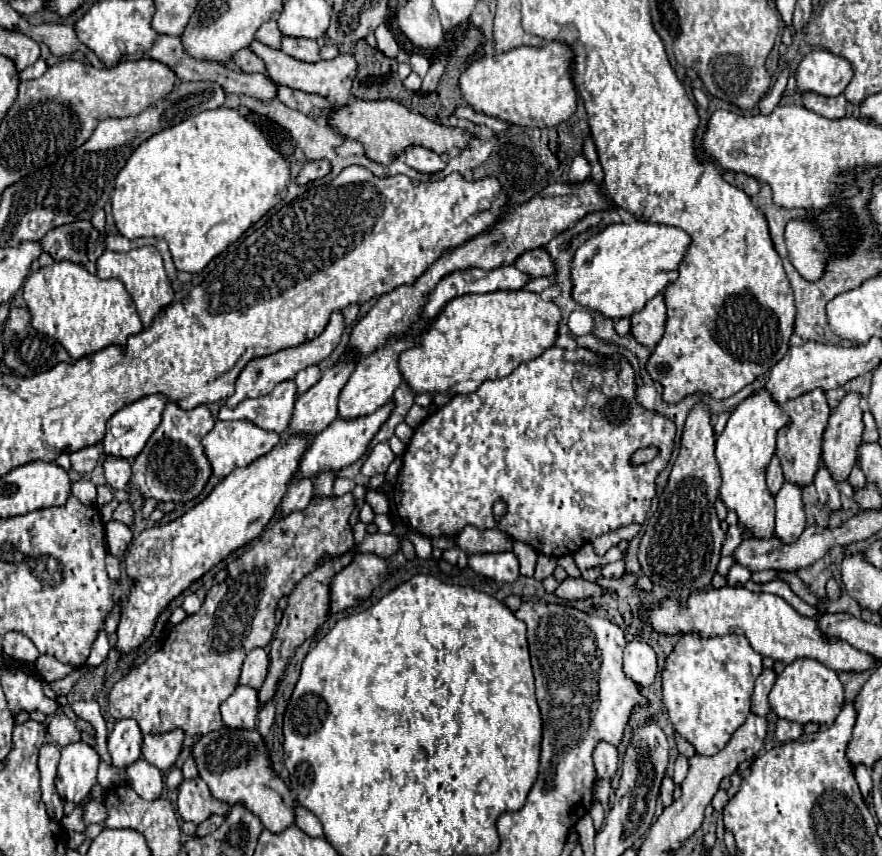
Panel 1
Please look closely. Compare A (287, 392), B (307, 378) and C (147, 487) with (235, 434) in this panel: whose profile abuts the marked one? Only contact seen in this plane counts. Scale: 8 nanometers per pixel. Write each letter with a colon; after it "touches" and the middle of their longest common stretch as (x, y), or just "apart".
A: touches (254, 423)
B: apart
C: touches (205, 451)

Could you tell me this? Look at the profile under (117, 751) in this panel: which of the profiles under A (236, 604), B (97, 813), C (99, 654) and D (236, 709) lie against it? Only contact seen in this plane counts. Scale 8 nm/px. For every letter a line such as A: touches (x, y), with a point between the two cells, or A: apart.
A: touches (135, 720)
B: apart
C: apart
D: apart

